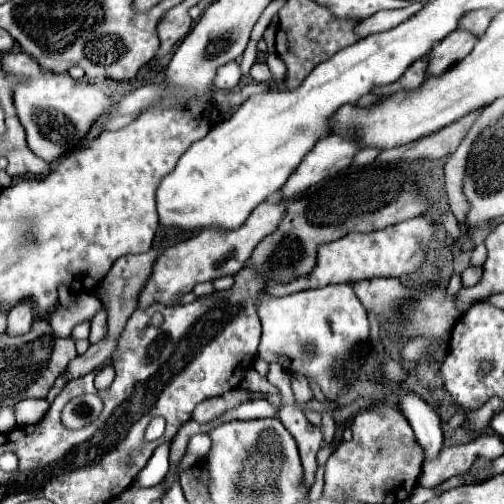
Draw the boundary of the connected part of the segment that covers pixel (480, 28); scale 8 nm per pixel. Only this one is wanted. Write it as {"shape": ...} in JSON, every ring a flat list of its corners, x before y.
{"shape":[[475,10,475,12,469,12,469,14,461,20,459,28,467,30,467,32,471,32,473,36,479,38,479,36,485,34,489,22,491,22,491,14,489,14,487,10]]}

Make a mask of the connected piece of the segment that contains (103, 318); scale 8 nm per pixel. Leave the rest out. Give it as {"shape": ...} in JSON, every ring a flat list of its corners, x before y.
{"shape":[[99,310,93,318,91,318,91,334,89,334,89,342,95,344,99,340,103,340,107,334,107,310]]}

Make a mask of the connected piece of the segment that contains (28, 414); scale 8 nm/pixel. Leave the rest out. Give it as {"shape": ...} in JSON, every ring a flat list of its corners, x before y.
{"shape":[[39,398,39,400,25,400,25,402,19,402,15,406,15,414,17,414,17,424,23,426,23,424,33,424,33,422,39,422,39,418,43,418,43,414,49,410,49,402,45,398]]}

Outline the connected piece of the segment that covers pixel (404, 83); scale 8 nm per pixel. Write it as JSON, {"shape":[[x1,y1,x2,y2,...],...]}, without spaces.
{"shape":[[427,56,421,58,421,60,417,60,417,62,405,72,405,76,401,76,395,84,377,88,375,94,389,96,389,94,395,94,395,92,399,92,399,90,413,90,413,88,419,88,421,82,425,80,425,70,427,70]]}

